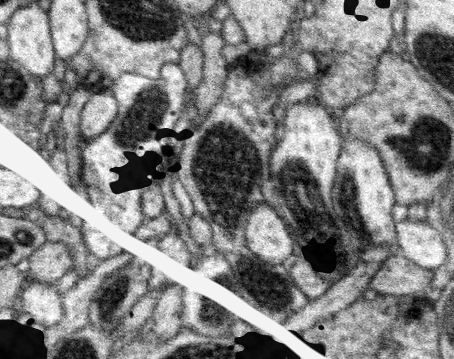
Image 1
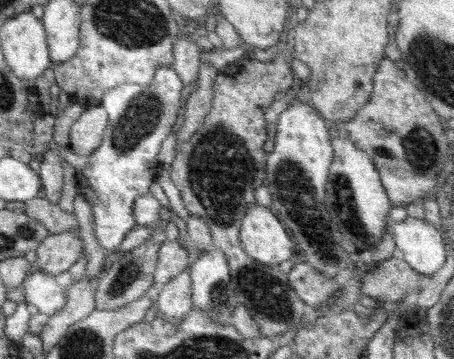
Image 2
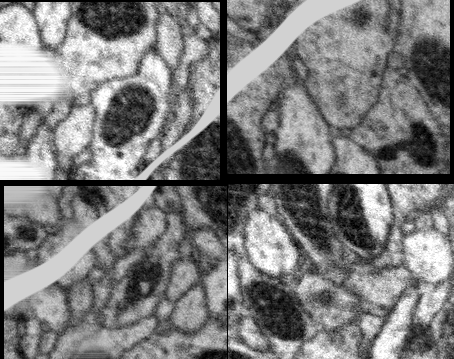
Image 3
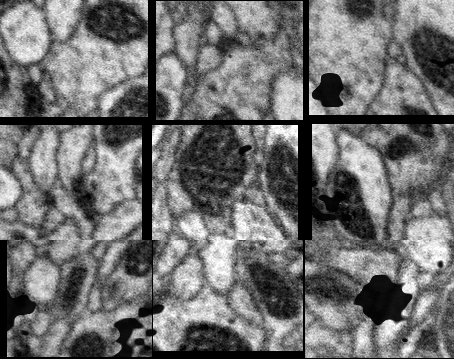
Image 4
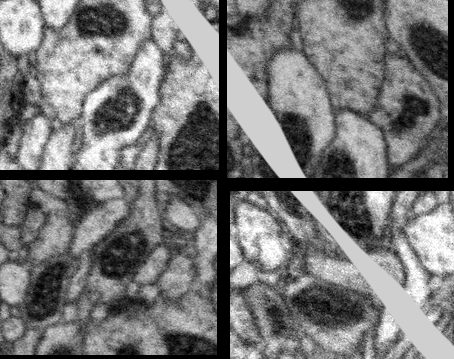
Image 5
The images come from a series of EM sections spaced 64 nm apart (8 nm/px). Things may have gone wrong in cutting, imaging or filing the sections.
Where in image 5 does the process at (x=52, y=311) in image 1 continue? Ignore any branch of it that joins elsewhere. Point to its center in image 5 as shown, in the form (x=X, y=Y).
(x=13, y=278)

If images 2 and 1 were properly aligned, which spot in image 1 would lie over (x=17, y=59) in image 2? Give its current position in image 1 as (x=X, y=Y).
(x=25, y=46)

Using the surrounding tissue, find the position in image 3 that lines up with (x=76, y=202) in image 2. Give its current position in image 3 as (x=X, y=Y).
(x=75, y=203)

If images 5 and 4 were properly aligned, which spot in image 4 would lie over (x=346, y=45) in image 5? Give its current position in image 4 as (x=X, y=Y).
(x=346, y=50)

